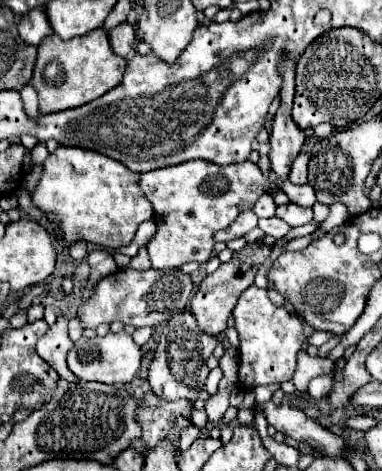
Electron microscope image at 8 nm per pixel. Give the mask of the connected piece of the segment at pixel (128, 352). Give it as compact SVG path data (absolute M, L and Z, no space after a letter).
M108 332L106 336L80 338L74 348L68 352L68 368L80 380L94 380L102 384L126 384L130 382L140 368L140 348L126 332Z

